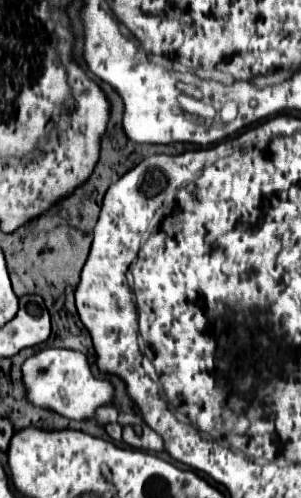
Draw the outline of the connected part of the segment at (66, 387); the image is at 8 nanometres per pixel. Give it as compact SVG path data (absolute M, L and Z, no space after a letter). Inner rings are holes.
M45 348L35 356L27 358L21 366L23 372L23 386L27 390L27 402L41 408L65 416L75 422L93 420L95 412L101 406L113 406L115 388L109 380L95 378L91 374L87 356L77 350L67 348Z

